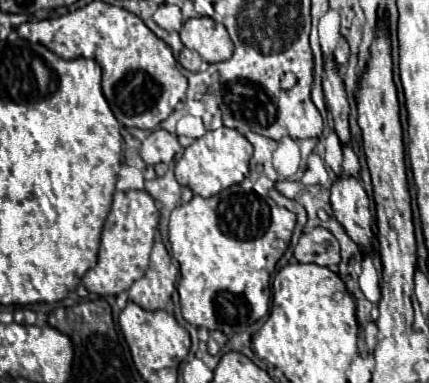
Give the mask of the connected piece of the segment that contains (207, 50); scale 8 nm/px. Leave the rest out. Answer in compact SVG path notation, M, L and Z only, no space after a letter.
M210 17L188 19L180 31L180 39L188 49L198 51L206 63L226 61L234 51L226 27Z

